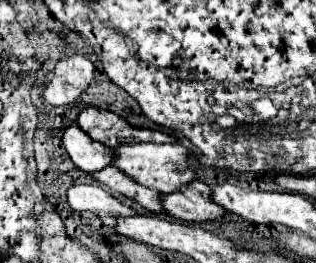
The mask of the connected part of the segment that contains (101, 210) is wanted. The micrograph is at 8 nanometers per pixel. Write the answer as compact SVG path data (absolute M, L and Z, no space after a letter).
M72 185L68 189L68 205L76 211L94 213L98 219L106 221L106 227L116 227L116 217L136 215L132 207L120 203L100 185Z

